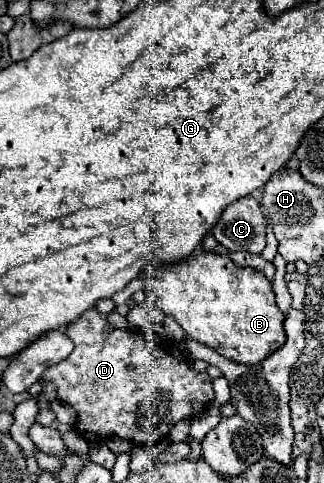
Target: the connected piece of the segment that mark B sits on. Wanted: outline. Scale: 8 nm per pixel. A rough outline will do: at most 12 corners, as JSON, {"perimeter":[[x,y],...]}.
{"perimeter":[[197,251],[147,265],[155,307],[255,365],[283,345],[271,281]]}

